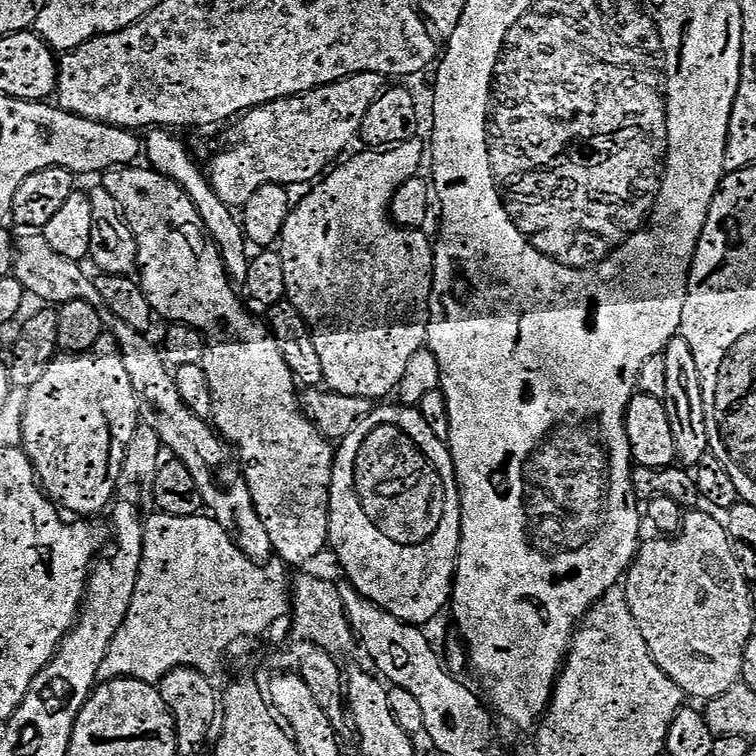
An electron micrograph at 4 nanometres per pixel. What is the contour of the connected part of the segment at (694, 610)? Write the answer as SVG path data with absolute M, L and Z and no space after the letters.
M696 510L685 511L679 532L675 533L671 538L656 538L660 540L645 539L641 543L636 556L632 559L632 564L629 565L626 575L623 577L622 587L626 602L630 606L630 614L634 616L634 622L638 626L638 630L642 634L642 638L646 642L646 646L650 650L656 665L684 691L685 697L692 699L693 696L696 700L707 702L726 694L735 684L741 683L742 658L744 657L748 640L754 634L754 628L752 628L752 600L748 597L749 581L745 580L744 575L740 572L740 567L736 565L736 559L733 558L732 551L728 545L728 535L723 523L719 519L716 521L712 517L715 515L711 511L692 511Z

